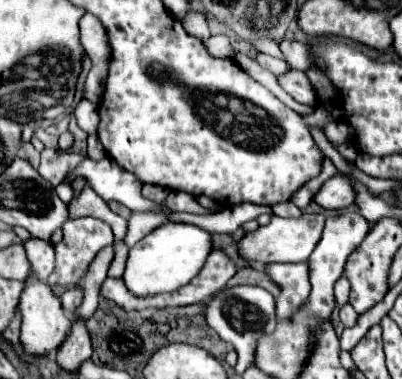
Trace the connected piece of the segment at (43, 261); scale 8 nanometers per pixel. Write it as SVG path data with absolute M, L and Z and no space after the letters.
M30 238L24 242L28 260L32 264L32 274L36 280L46 280L54 268L54 248L38 238Z

